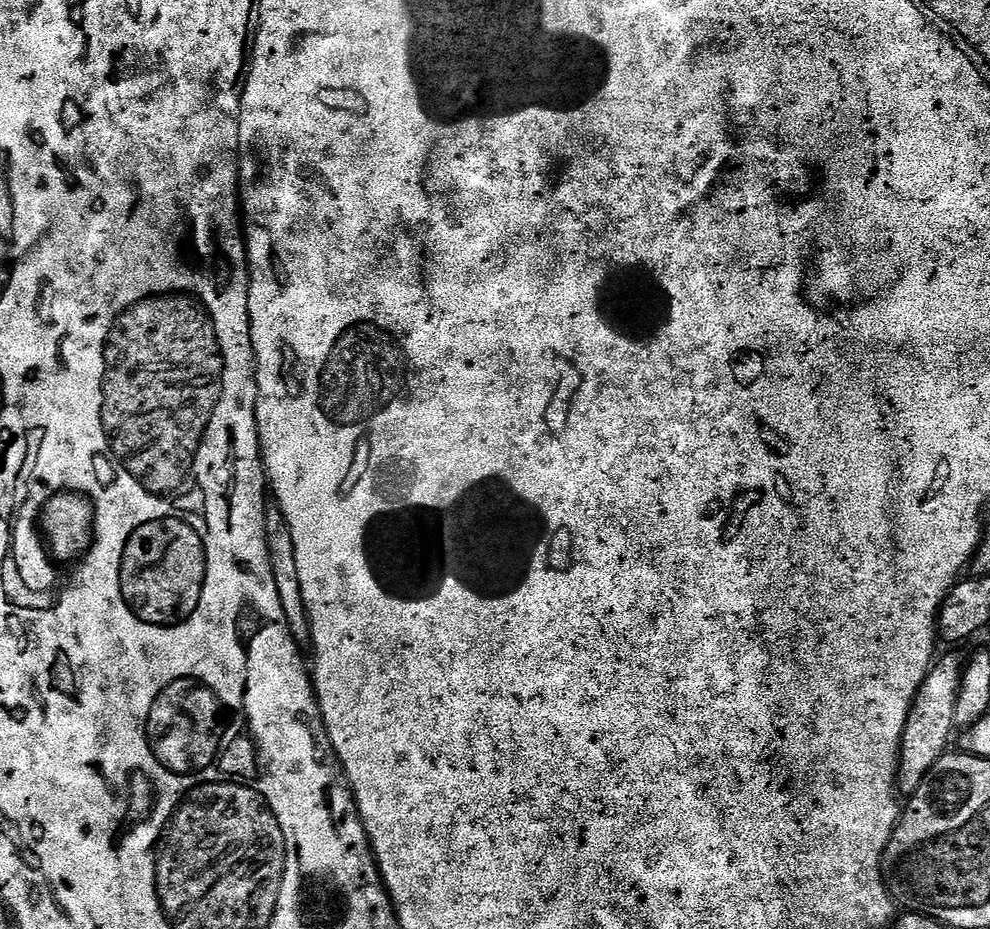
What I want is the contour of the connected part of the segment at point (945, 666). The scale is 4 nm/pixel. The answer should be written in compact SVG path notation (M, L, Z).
M956 650L948 652L935 661L932 673L920 688L920 695L916 698L916 705L912 707L912 715L908 717L908 728L904 732L904 745L900 748L900 774L898 788L901 793L911 794L920 789L921 784L932 773L932 767L946 755L952 740L952 731L958 726L956 703L960 698L960 684L966 667L965 657L960 657Z

